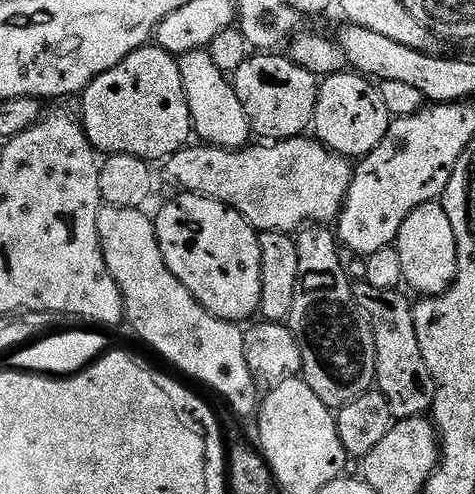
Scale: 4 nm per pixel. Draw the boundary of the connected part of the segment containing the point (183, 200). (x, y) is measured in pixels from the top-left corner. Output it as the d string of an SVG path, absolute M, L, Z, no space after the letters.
M204 195L178 196L180 199L172 201L168 207L163 207L159 215L154 216L157 241L161 245L161 253L165 257L165 265L193 293L195 300L209 313L213 313L226 323L246 324L259 315L261 305L261 245L260 232L251 226L241 213L234 207L226 207L221 201L210 199Z

